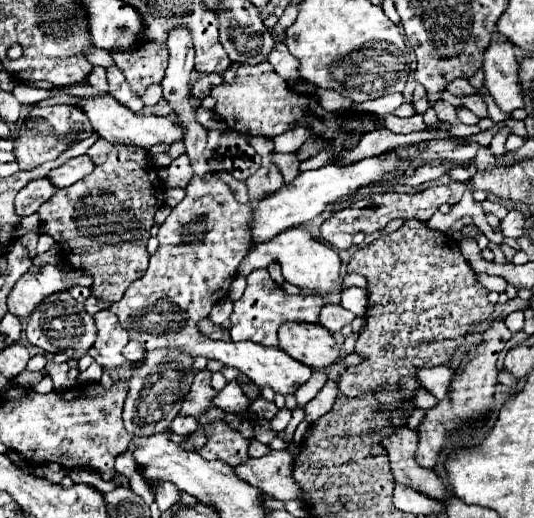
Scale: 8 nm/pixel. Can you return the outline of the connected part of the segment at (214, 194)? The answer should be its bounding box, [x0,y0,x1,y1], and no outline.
[109,26,313,394]

